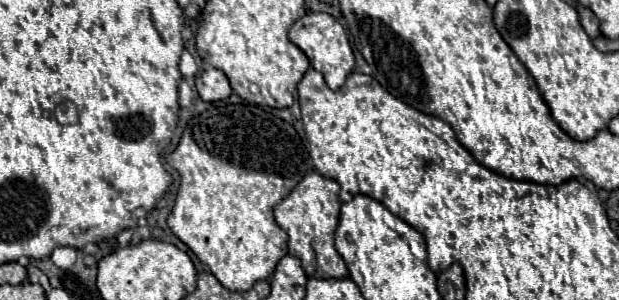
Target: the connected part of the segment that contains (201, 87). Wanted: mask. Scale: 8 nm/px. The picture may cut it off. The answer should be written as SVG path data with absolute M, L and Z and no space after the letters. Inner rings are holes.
M205 69L197 79L195 79L195 87L201 95L203 101L219 101L219 99L227 99L233 89L229 85L229 79L225 77L223 71L219 69Z

